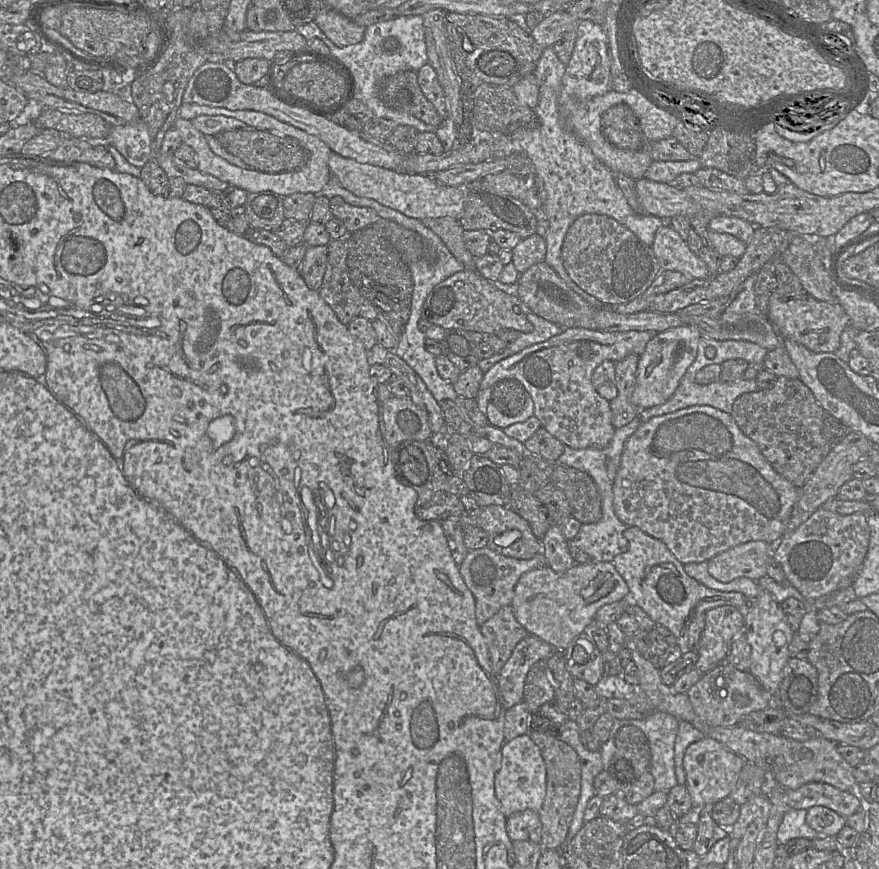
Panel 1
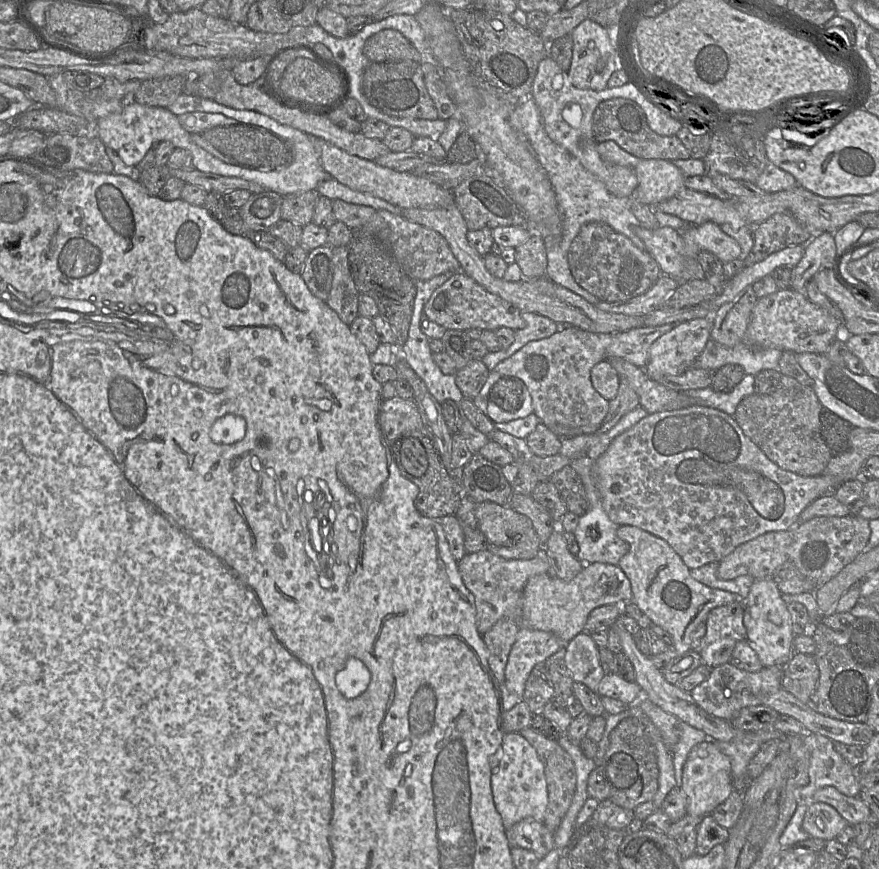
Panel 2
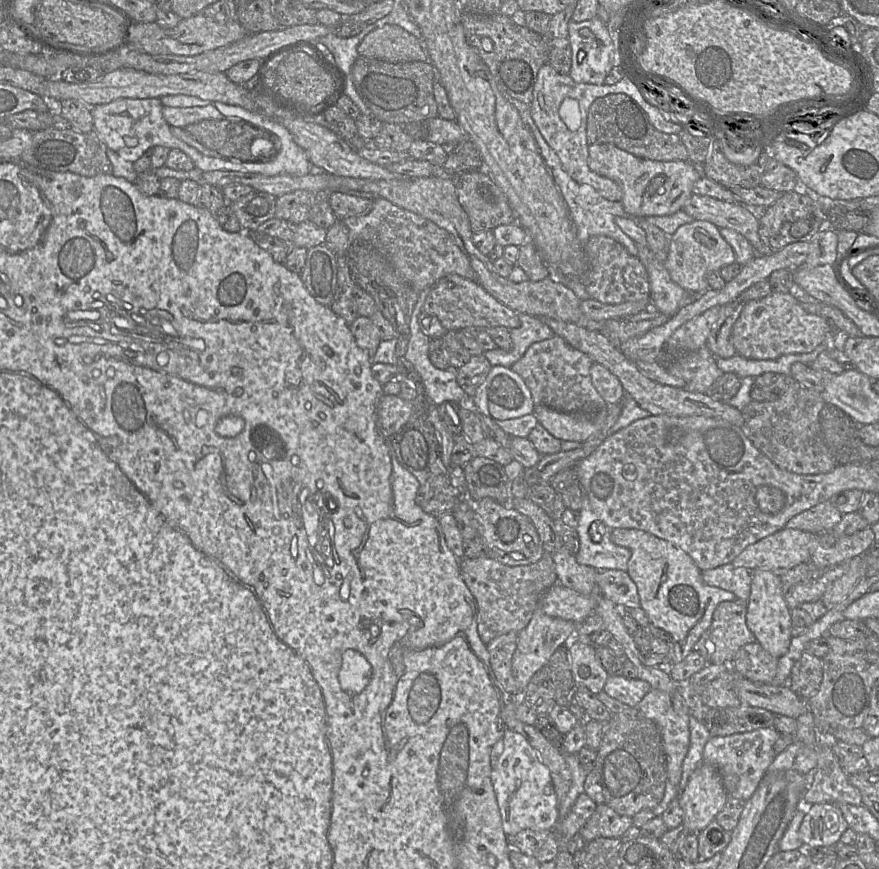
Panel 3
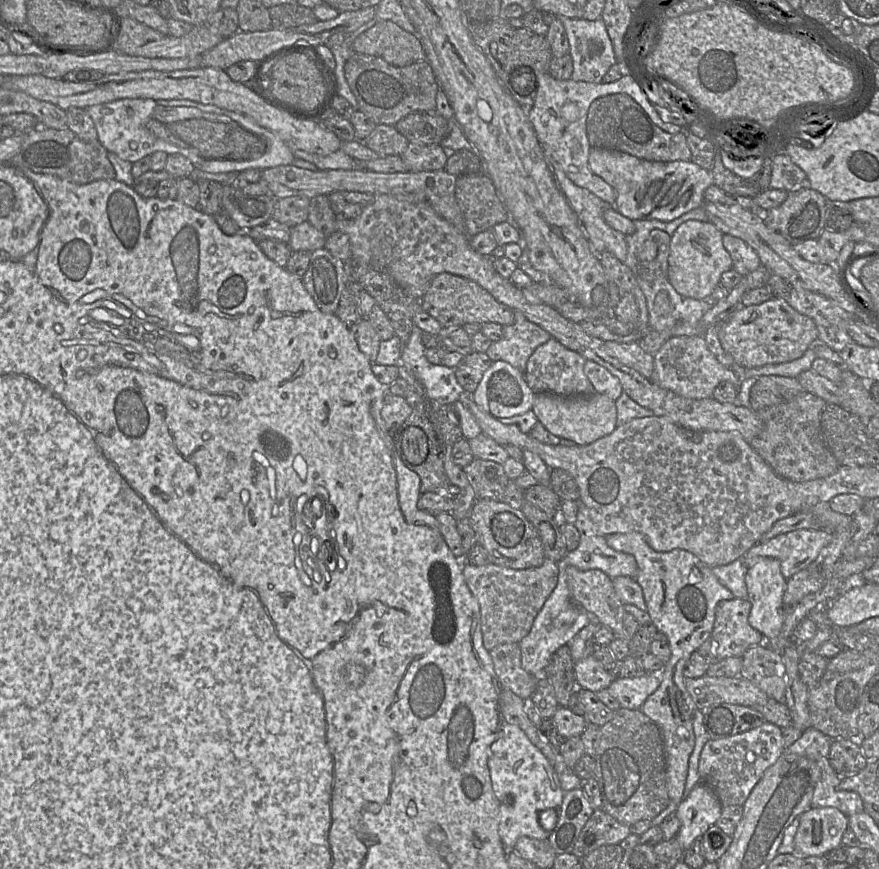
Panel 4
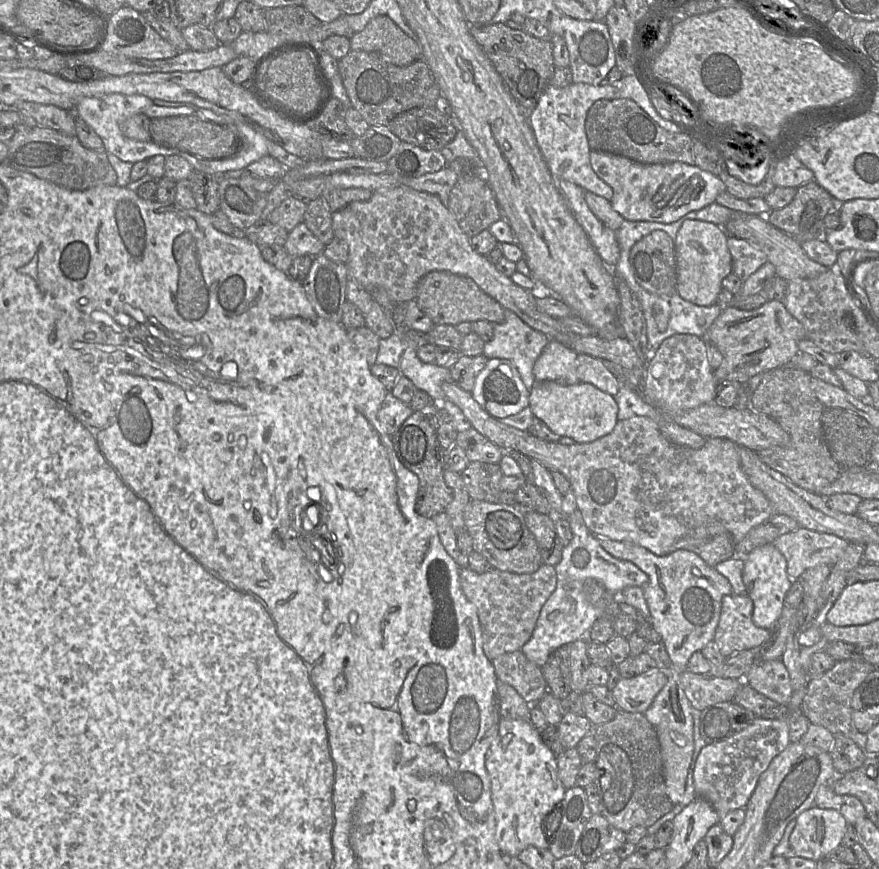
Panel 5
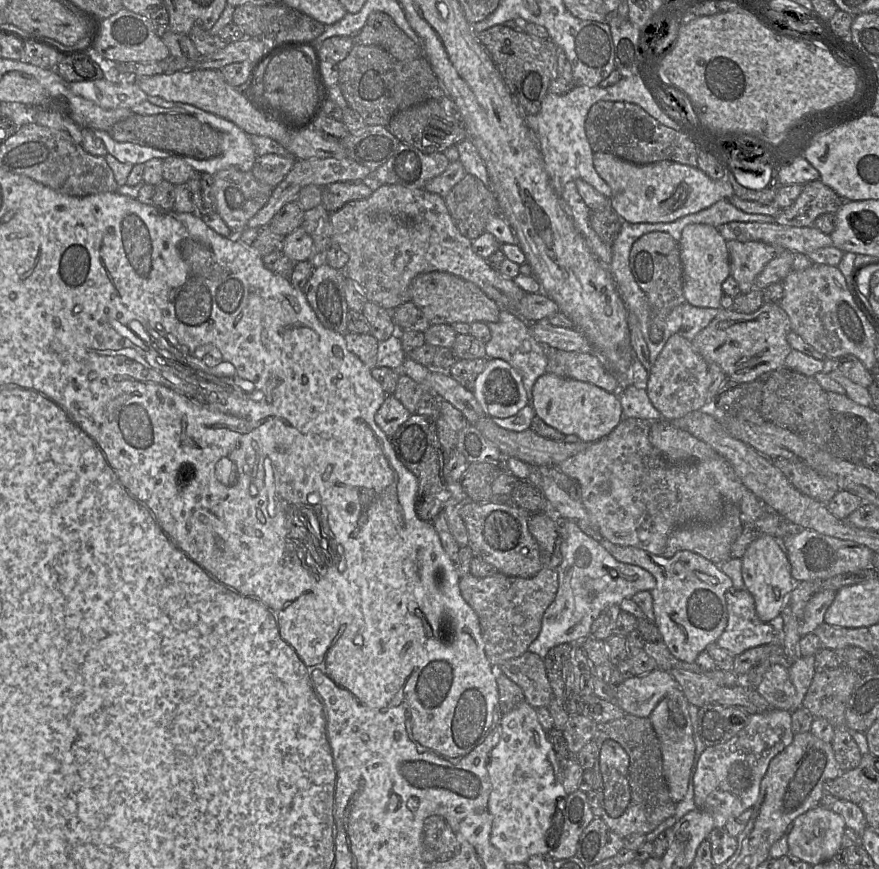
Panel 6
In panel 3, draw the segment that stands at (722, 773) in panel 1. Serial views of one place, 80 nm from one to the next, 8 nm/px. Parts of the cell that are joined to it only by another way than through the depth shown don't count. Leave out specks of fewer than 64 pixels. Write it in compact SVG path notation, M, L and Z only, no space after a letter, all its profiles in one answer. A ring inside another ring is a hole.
M702 762L678 796L684 811L683 825L690 833L699 833L715 820L727 800L728 794L720 773L712 765Z

